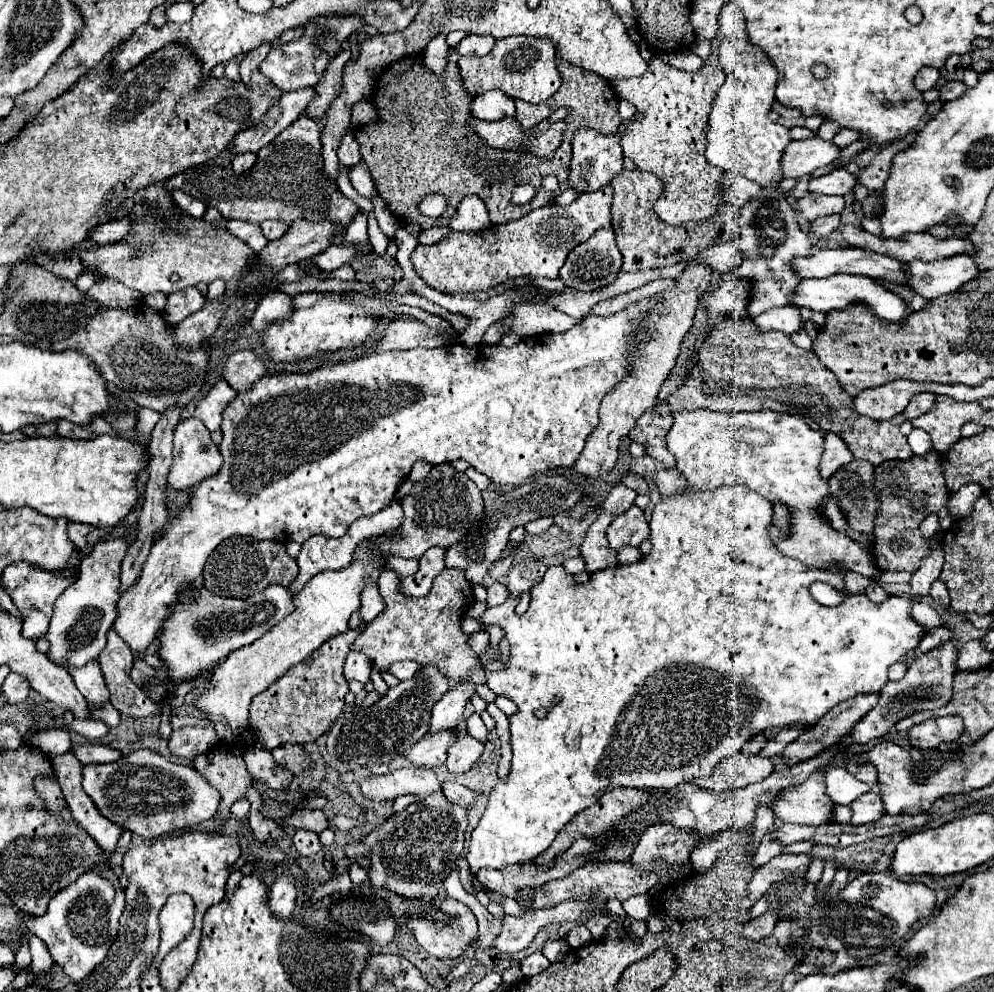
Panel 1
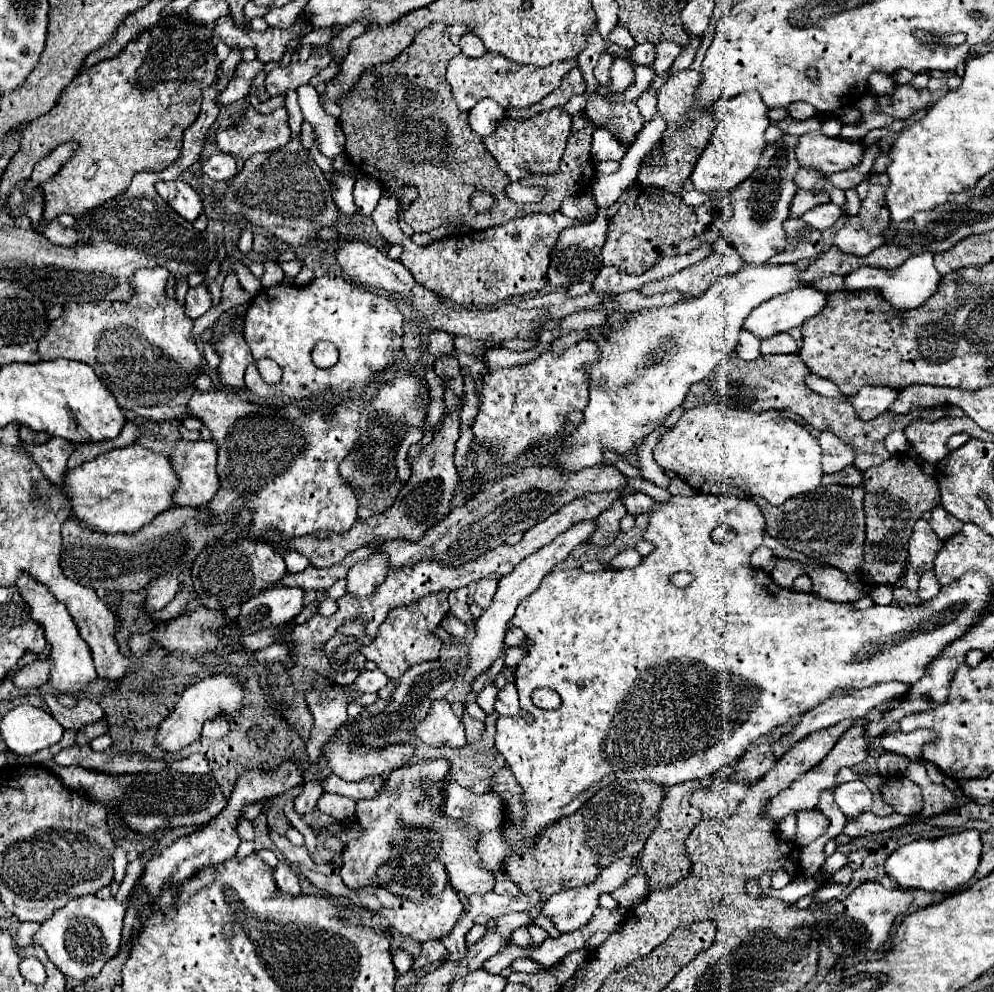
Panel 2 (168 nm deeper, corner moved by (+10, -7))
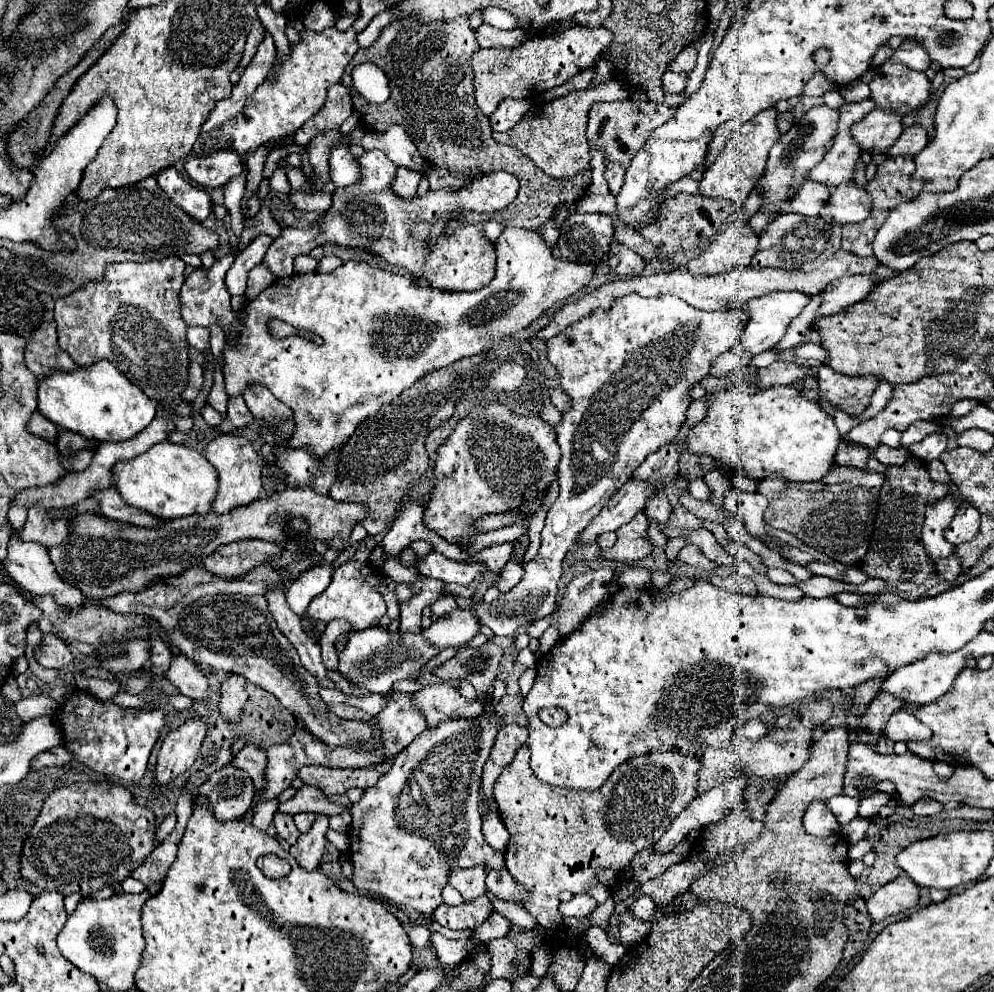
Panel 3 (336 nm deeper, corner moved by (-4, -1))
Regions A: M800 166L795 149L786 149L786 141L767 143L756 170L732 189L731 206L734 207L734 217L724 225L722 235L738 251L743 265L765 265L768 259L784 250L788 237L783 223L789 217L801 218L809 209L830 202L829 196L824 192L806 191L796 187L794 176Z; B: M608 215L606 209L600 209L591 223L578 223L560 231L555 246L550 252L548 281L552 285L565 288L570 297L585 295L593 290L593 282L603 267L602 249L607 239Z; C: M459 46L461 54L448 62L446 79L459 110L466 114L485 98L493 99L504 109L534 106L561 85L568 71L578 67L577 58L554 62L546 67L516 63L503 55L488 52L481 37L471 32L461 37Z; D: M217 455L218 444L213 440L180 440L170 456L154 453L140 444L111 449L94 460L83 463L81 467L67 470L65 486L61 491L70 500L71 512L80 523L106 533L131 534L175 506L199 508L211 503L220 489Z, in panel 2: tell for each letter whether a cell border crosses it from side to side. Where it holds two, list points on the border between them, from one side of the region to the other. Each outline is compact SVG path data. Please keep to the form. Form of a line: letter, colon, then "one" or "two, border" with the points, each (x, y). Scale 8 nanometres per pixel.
A: two, border (799, 189), (791, 198), (788, 209), (789, 216)
B: two, border (592, 284), (587, 280), (580, 280), (570, 284), (565, 289)
C: two, border (487, 52), (482, 56), (476, 57), (461, 54)
D: two, border (169, 456), (169, 463), (179, 478), (179, 483), (172, 495), (175, 505)

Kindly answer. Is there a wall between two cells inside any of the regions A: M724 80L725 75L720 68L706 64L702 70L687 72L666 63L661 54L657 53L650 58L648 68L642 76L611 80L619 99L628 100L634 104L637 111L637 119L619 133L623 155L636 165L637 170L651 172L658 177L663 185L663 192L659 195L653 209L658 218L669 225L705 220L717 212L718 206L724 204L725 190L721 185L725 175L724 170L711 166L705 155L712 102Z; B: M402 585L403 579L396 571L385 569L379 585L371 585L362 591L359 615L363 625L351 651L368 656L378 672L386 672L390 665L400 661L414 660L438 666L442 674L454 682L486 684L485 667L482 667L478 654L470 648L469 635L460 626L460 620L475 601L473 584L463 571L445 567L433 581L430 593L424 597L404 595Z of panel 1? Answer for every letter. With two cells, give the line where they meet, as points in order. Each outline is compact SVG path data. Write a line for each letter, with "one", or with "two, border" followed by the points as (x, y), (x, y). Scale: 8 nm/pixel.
A: one
B: two, border (379, 585), (378, 591), (384, 602), (384, 607), (374, 619), (363, 625)

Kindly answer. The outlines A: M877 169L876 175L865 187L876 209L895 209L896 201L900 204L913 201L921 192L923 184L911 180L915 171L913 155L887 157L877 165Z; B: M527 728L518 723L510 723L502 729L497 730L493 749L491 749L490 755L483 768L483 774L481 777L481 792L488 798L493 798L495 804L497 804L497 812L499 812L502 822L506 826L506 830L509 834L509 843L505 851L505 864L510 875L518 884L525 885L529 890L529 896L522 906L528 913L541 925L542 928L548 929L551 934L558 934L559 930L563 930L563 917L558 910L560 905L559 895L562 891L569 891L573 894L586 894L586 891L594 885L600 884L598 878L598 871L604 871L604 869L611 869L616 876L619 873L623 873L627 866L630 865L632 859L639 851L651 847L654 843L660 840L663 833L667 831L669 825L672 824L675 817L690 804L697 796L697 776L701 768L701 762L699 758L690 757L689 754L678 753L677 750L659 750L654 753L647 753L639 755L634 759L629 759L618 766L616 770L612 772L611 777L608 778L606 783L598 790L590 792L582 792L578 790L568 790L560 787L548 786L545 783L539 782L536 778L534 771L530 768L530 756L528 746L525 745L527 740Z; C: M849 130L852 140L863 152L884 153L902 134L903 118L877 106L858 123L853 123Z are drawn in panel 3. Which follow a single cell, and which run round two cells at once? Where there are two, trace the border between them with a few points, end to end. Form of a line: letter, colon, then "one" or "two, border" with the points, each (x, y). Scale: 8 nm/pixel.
A: one
B: two, border (524, 745), (516, 751), (513, 758), (493, 782), (493, 797)
C: one

